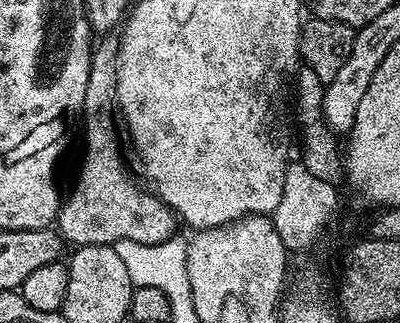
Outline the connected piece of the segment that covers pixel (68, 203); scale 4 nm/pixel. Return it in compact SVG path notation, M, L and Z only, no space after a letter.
M106 36L102 42L93 49L90 56L90 71L88 72L88 92L84 92L82 105L82 118L86 122L86 151L82 154L82 167L78 170L78 179L70 190L70 195L61 199L56 229L71 247L77 248L86 245L114 246L120 240L134 240L141 244L160 244L175 237L174 211L166 207L149 190L140 185L139 179L130 175L126 162L122 159L122 150L118 147L118 134L114 131L114 118L116 122L116 64L118 63L118 38Z

